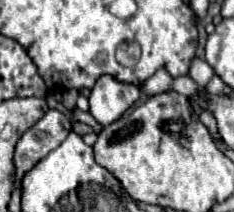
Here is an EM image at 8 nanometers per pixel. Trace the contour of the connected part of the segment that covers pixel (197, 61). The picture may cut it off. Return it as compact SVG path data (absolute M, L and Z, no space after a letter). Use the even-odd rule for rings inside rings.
M193 58L193 62L191 62L191 68L189 68L189 76L199 84L199 86L207 86L207 82L211 80L211 76L213 76L213 70L211 70L211 66L205 62L205 60L201 60L201 58Z

